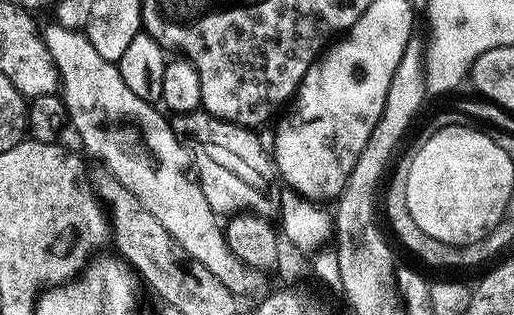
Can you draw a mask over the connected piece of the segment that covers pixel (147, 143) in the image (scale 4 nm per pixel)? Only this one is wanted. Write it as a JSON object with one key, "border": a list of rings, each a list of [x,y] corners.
{"border":[[[51,23],[42,28],[41,34],[53,57],[53,65],[59,74],[61,98],[67,106],[67,118],[73,131],[75,127],[83,142],[82,150],[88,156],[91,154],[105,163],[108,167],[106,170],[119,184],[129,189],[129,193],[137,197],[139,204],[153,213],[157,221],[161,221],[169,237],[173,237],[173,241],[177,241],[177,245],[181,245],[181,249],[185,249],[185,253],[189,253],[193,261],[201,261],[201,265],[205,265],[205,269],[209,269],[209,273],[213,273],[213,277],[217,277],[217,281],[221,281],[225,289],[229,289],[237,297],[251,292],[255,287],[256,268],[242,263],[233,249],[229,249],[224,224],[209,201],[205,201],[205,193],[201,193],[201,185],[193,170],[191,152],[185,149],[185,145],[181,145],[181,141],[173,133],[171,119],[156,104],[141,101],[141,97],[137,97],[137,93],[133,93],[133,89],[125,85],[125,77],[121,77],[118,66],[105,61],[105,57],[101,57],[101,53],[97,53],[97,49],[89,45],[82,30],[74,31],[71,27]]]}

